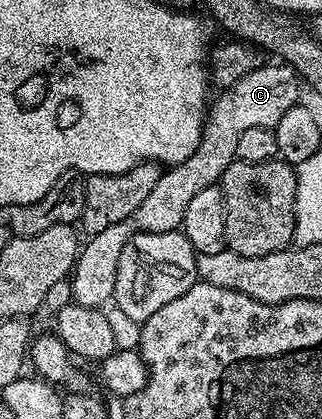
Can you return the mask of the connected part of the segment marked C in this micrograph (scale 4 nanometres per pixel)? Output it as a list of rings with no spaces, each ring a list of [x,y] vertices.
[[[282,61],[253,69],[246,77],[241,77],[237,85],[226,88],[219,100],[210,104],[203,125],[203,136],[193,153],[183,163],[168,166],[160,174],[157,185],[153,185],[153,193],[141,201],[141,205],[125,221],[117,221],[117,225],[109,225],[109,229],[101,229],[101,233],[91,235],[75,260],[73,274],[70,276],[71,298],[81,305],[102,308],[112,302],[117,285],[117,261],[121,257],[121,249],[127,242],[141,231],[165,233],[177,231],[183,226],[185,209],[189,201],[201,189],[216,186],[222,180],[225,169],[234,163],[237,137],[245,133],[245,129],[254,127],[276,128],[281,117],[292,114],[299,99],[301,80],[294,67],[288,67]]]

